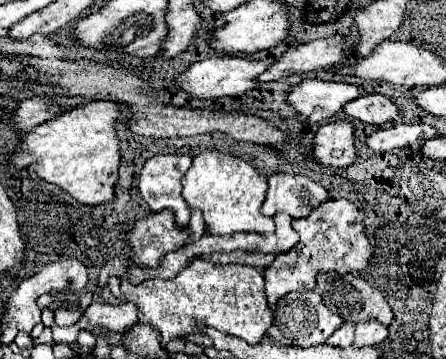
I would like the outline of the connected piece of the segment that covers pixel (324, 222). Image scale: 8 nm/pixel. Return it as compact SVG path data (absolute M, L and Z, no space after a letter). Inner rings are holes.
M326 199L320 207L308 213L308 219L294 219L292 227L300 233L300 241L288 251L276 255L272 265L264 271L266 297L272 307L280 297L290 291L310 291L316 287L318 271L336 273L360 273L366 269L372 257L372 247L364 233L364 215L356 205L346 199Z

